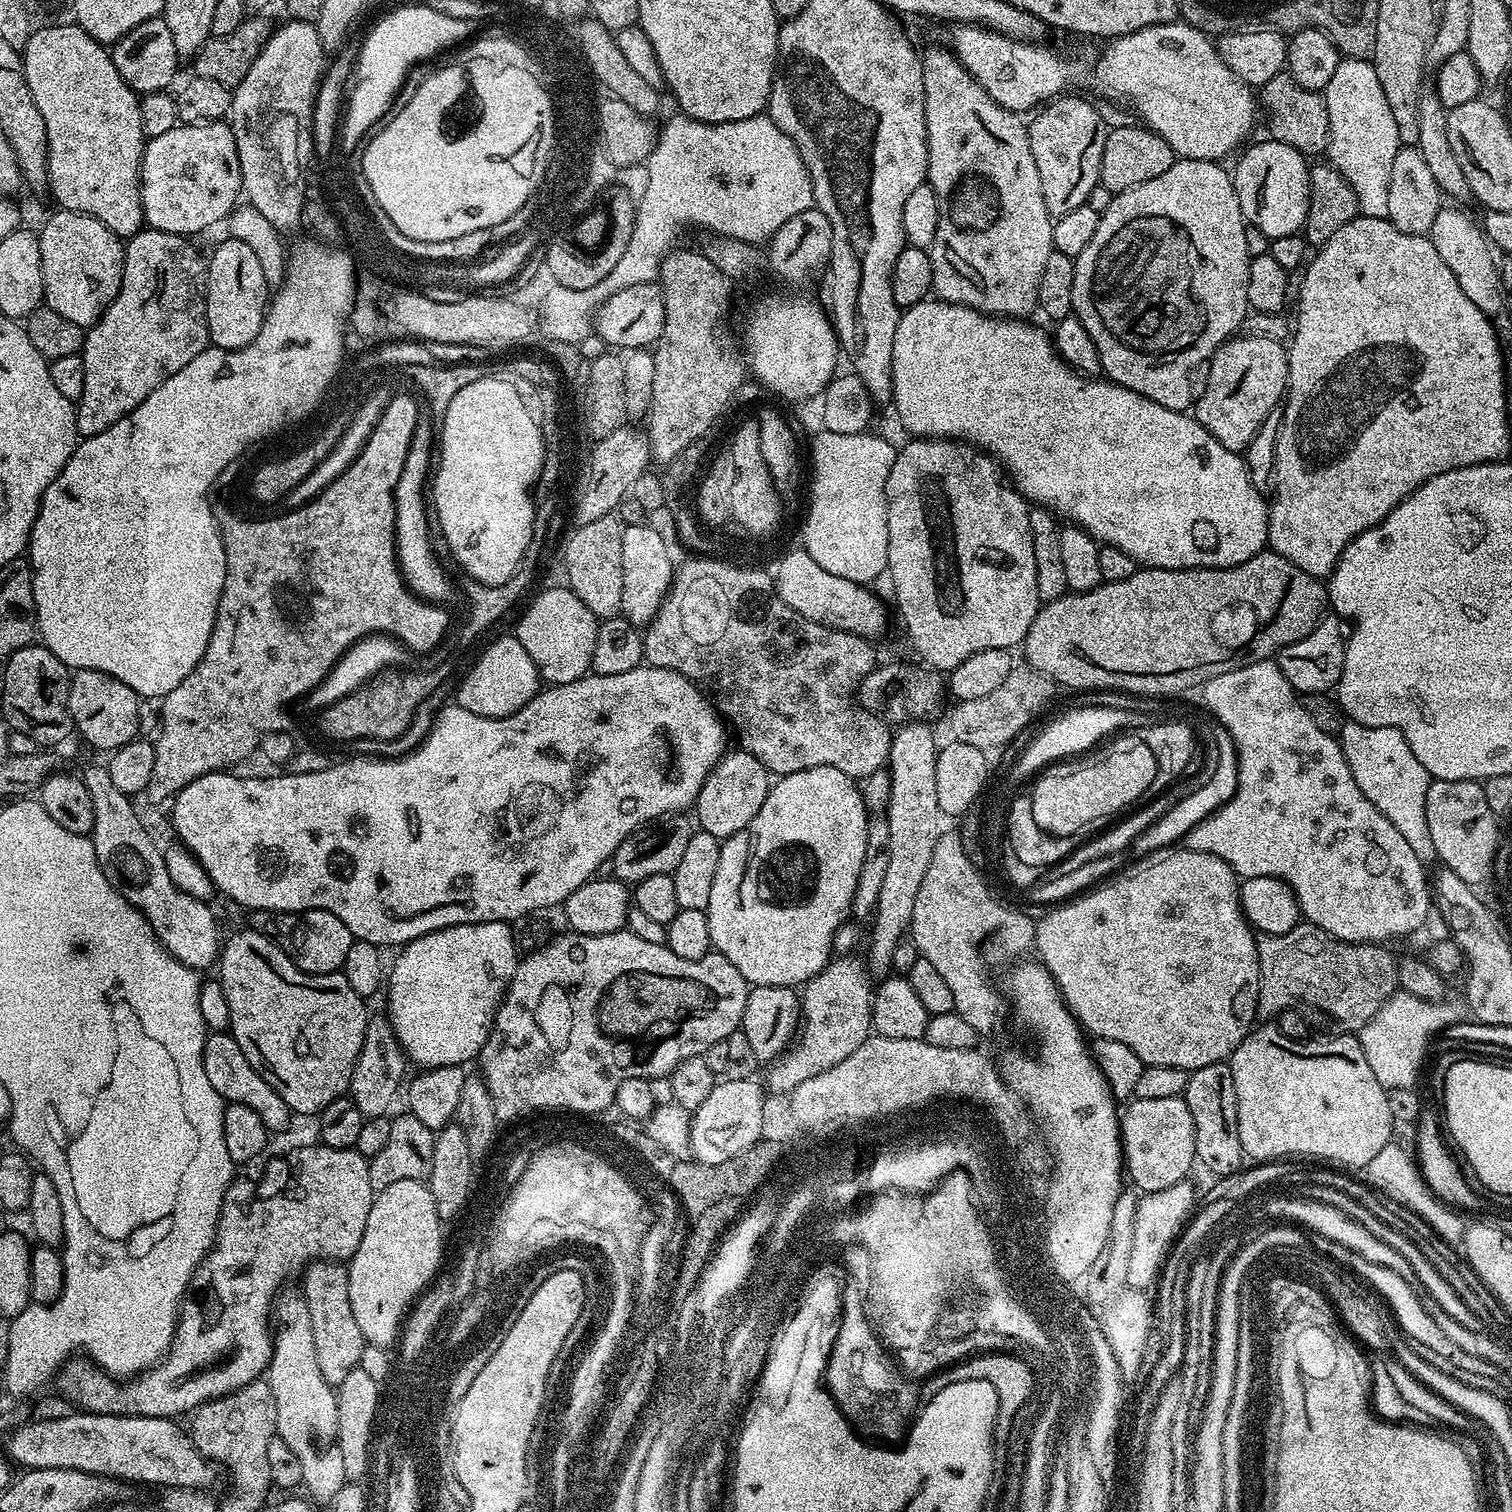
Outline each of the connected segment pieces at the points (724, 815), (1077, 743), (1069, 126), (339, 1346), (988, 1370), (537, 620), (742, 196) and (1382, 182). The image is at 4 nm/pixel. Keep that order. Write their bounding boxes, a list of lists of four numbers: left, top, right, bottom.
[[694,750,770,842],[1014,706,1138,776],[1028,94,1110,218],[302,1260,366,1386],[917,1352,1035,1464],[514,586,598,686],[540,114,814,346],[1322,59,1402,217]]

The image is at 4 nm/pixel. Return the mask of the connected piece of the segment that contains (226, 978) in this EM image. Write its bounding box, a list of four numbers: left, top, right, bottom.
[218,932,370,1117]

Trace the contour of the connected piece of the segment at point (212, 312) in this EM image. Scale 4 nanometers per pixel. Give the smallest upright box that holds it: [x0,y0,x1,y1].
[204,238,270,350]

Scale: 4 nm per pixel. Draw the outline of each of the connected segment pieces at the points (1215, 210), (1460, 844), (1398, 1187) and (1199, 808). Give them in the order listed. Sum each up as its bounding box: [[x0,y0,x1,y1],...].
[[1072,159,1250,412],[1426,780,1501,886],[1366,1142,1466,1246],[1130,725,1237,857]]

